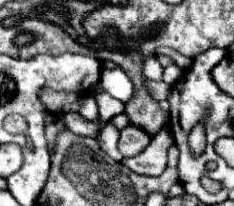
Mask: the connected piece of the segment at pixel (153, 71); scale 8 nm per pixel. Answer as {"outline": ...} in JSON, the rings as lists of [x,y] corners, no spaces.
{"outline":[[[149,55],[149,57],[145,57],[145,61],[143,61],[143,75],[145,75],[147,79],[161,81],[163,67],[159,65],[159,61],[157,61],[157,57],[155,57],[155,55]]]}

